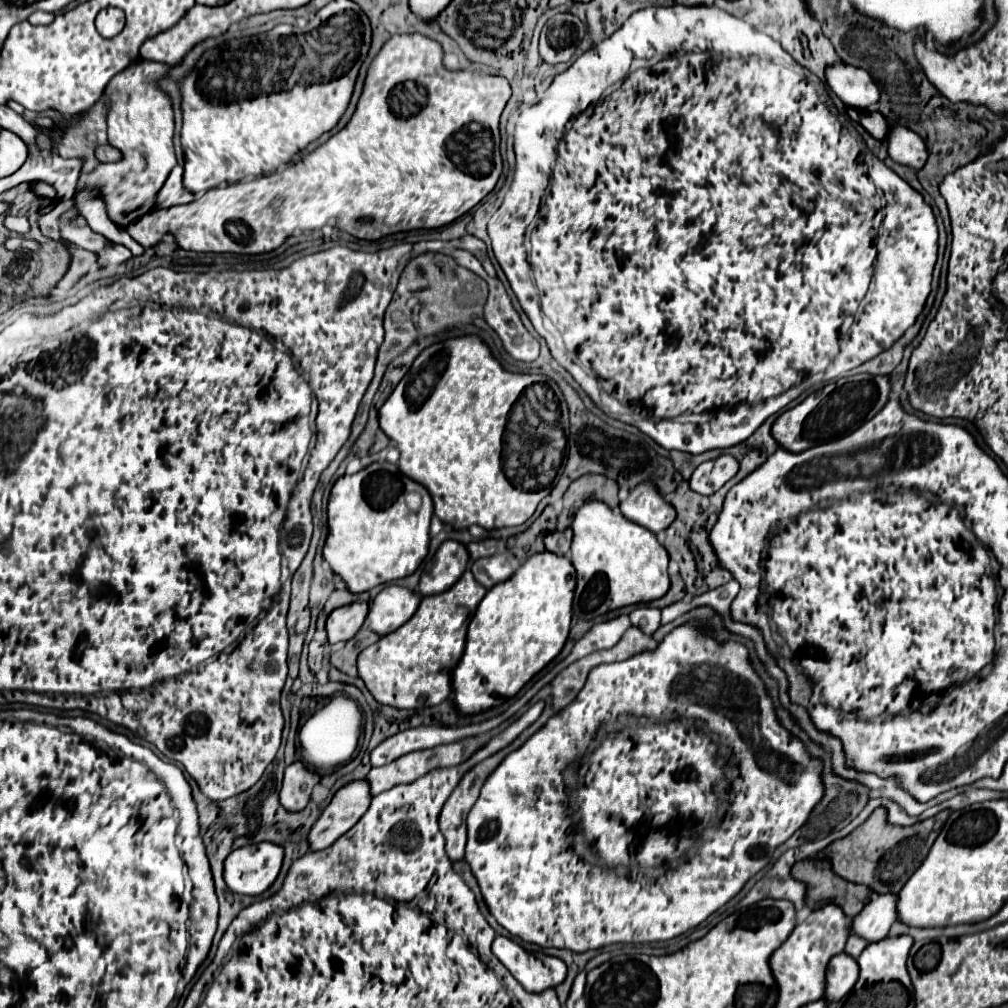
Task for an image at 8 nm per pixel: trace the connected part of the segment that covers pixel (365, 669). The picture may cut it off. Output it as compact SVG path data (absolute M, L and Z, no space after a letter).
M467 569L447 591L423 597L417 613L403 627L361 651L357 659L359 677L373 697L383 705L399 709L433 707L445 701L453 693L451 675L465 651L467 625L473 617L467 609L477 609L485 593L487 589Z

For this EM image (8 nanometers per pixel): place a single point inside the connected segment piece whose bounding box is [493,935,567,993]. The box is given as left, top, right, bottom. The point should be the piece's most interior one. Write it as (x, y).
(536, 972)

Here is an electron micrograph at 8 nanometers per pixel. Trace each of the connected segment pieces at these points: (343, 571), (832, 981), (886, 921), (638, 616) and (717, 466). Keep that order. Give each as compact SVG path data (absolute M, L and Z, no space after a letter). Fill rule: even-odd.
M371 463L359 473L343 475L335 481L327 505L329 537L323 547L323 557L353 593L403 579L411 575L429 553L431 517L433 501L421 483L403 475L395 463ZM407 493L419 493L423 497L419 513L407 507Z
M839 953L829 961L827 969L827 993L823 995L829 1003L843 999L859 979L859 965L847 953Z
M897 893L877 895L871 903L853 919L851 931L865 937L867 941L881 941L887 937L891 925L897 919Z
M637 607L635 611L631 611L631 623L637 625L643 633L653 635L653 631L661 625L661 611L655 607Z
M719 455L713 461L701 463L691 475L691 489L701 495L711 495L719 491L735 473L739 471L739 461L733 455Z

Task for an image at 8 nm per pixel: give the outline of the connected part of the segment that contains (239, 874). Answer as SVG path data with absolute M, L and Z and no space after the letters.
M257 843L231 851L225 859L225 883L239 895L261 895L277 879L283 863L283 847Z

